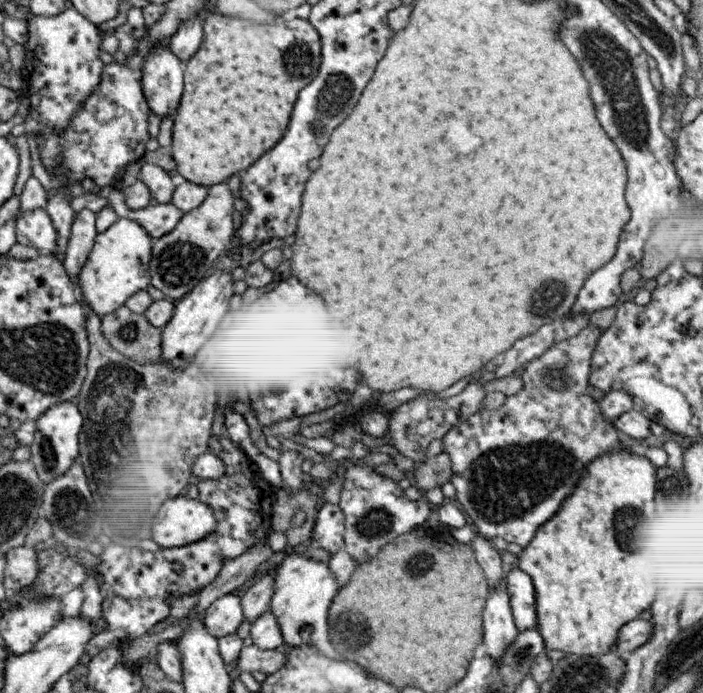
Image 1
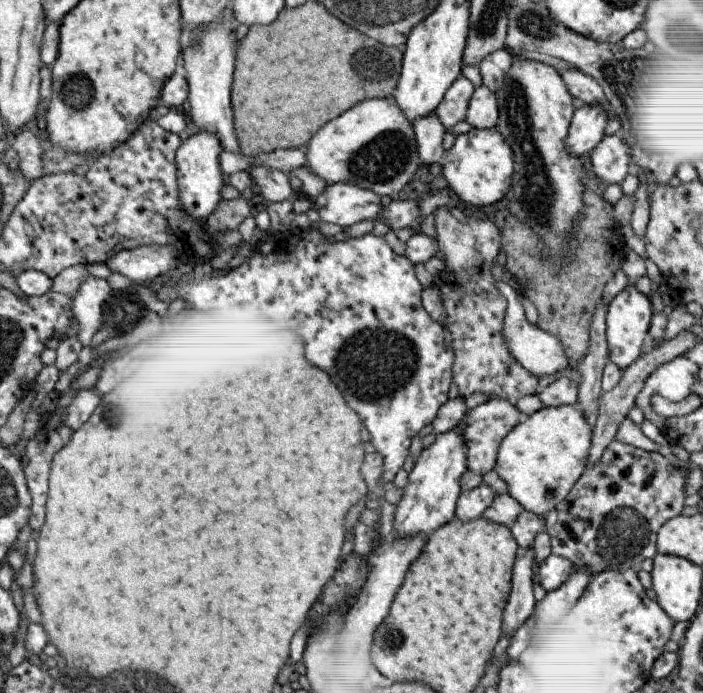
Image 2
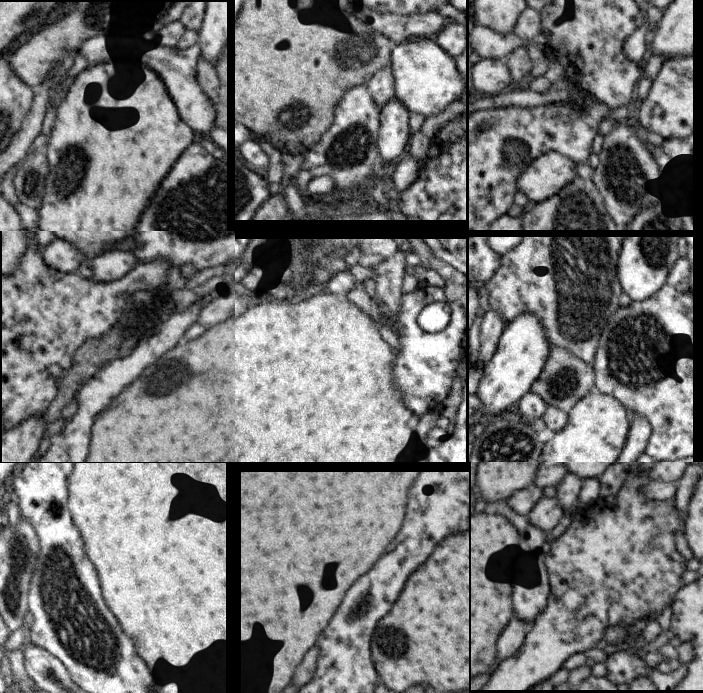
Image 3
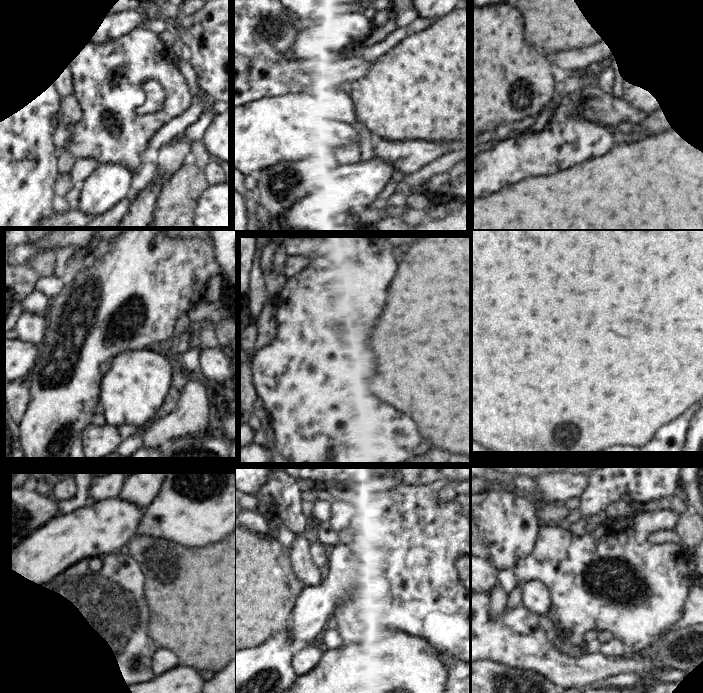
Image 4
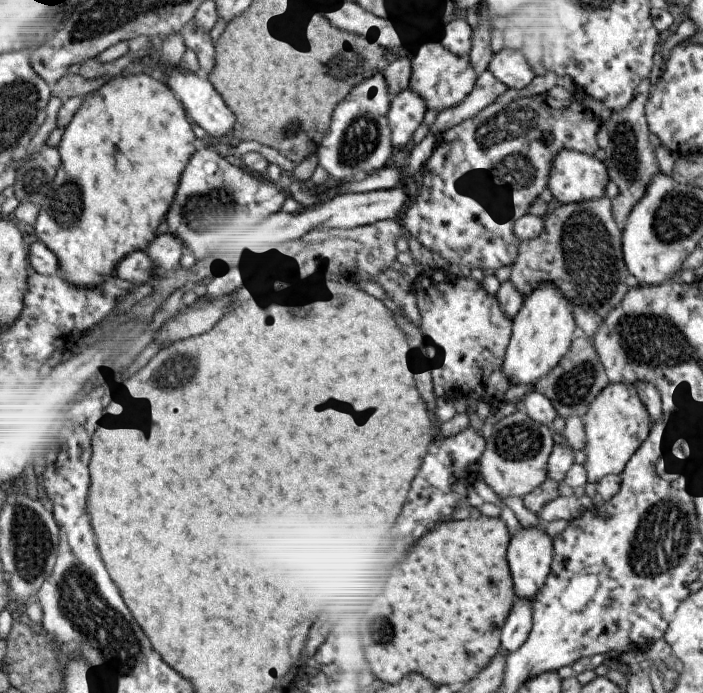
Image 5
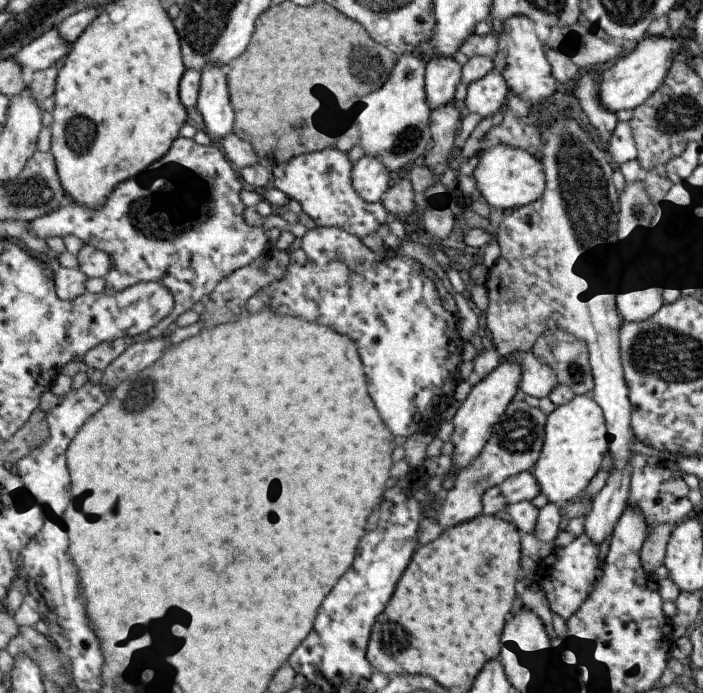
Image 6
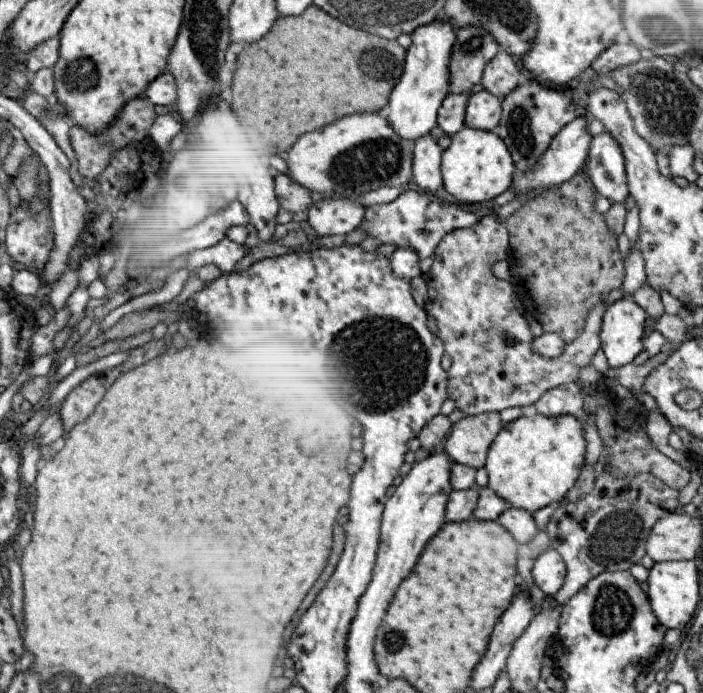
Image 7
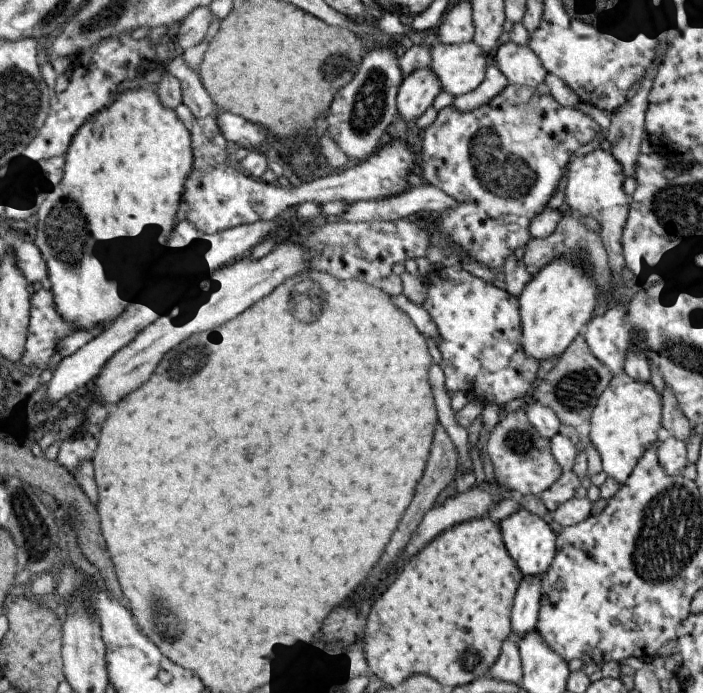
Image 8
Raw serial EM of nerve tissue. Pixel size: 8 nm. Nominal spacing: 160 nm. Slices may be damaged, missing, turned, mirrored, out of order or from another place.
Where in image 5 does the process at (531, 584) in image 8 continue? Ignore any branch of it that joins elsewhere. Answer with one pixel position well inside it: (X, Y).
(517, 626)

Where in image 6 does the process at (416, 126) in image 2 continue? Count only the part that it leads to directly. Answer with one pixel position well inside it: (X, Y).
(443, 75)

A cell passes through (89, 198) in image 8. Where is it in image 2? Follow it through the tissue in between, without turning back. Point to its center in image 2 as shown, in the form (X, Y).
(117, 46)

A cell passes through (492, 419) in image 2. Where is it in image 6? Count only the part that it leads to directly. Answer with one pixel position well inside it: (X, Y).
(517, 441)

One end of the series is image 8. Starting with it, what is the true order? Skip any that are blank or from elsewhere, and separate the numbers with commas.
8, 5, 3, 1, 6, 4, 2, 7

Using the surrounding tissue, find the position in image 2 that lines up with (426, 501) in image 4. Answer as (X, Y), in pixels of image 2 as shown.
(194, 282)

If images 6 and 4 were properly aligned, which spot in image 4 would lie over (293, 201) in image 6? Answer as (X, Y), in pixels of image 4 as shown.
(299, 506)

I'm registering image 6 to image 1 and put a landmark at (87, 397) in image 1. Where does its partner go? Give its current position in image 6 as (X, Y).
(618, 310)

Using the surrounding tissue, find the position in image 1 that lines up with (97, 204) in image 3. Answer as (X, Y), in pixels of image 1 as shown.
(605, 478)

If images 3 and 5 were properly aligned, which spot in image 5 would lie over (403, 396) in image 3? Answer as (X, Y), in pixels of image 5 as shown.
(406, 389)

